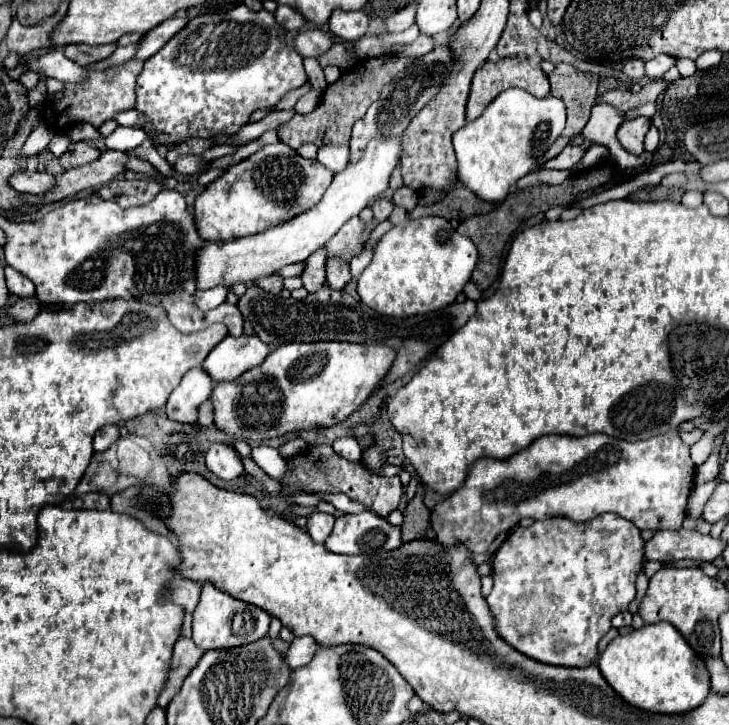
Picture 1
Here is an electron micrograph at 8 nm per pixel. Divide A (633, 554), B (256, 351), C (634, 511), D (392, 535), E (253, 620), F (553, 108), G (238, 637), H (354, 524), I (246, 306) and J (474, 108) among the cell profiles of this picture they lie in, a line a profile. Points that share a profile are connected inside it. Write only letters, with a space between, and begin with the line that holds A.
A
B
C
D H
E G
F
I
J

